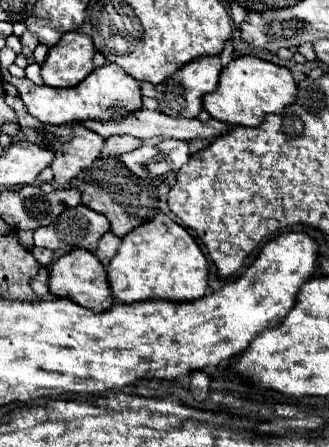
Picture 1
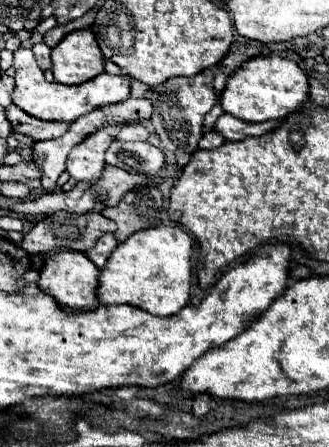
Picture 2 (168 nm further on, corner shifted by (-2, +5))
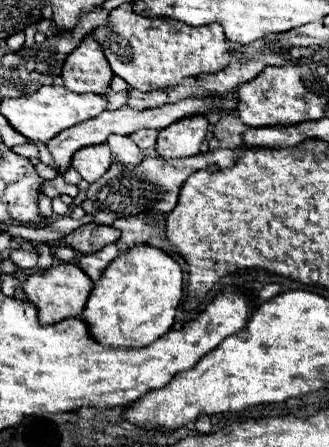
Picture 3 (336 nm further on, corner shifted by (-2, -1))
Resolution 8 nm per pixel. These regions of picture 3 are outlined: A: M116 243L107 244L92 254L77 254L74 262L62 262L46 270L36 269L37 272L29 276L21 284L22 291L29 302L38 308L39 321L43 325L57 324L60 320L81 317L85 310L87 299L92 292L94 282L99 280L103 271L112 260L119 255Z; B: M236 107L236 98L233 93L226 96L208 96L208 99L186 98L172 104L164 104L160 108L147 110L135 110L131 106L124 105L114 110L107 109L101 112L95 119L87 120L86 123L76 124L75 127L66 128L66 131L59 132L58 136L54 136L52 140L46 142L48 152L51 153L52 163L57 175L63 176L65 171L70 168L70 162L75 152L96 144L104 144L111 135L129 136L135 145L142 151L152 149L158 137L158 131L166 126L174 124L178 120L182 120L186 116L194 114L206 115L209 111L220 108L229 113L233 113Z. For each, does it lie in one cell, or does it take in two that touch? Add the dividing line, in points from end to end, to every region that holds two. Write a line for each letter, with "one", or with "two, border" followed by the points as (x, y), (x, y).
A: two, border (75, 261), (85, 272), (93, 282)
B: two, border (157, 131), (144, 128), (133, 131), (128, 135)

